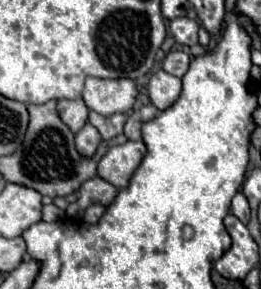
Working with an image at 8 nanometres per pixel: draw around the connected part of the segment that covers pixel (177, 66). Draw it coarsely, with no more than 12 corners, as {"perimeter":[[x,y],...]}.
{"perimeter":[[173,50],[163,70],[181,78],[189,68],[189,54]]}

